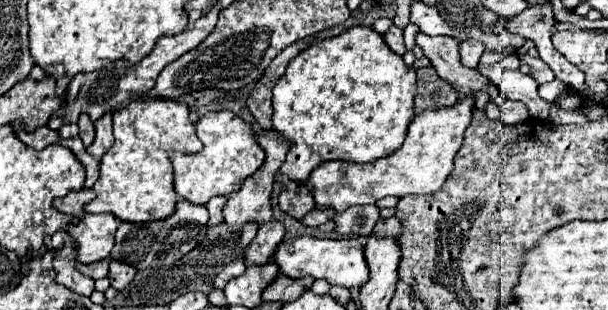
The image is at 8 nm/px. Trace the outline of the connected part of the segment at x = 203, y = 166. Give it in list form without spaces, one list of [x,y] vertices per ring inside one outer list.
[[[230,110],[206,112],[196,124],[196,134],[204,144],[202,152],[170,154],[170,162],[174,168],[174,188],[184,200],[206,204],[212,196],[230,196],[264,162],[264,150],[256,142],[252,126]]]

